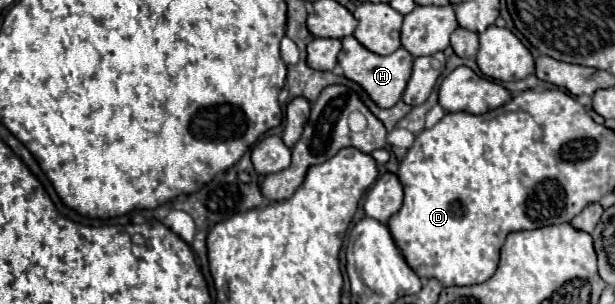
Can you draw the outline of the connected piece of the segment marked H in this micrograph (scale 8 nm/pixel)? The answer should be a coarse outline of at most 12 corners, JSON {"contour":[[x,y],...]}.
{"contour":[[342,38],[338,66],[380,108],[392,108],[406,88],[412,56],[366,50]]}

